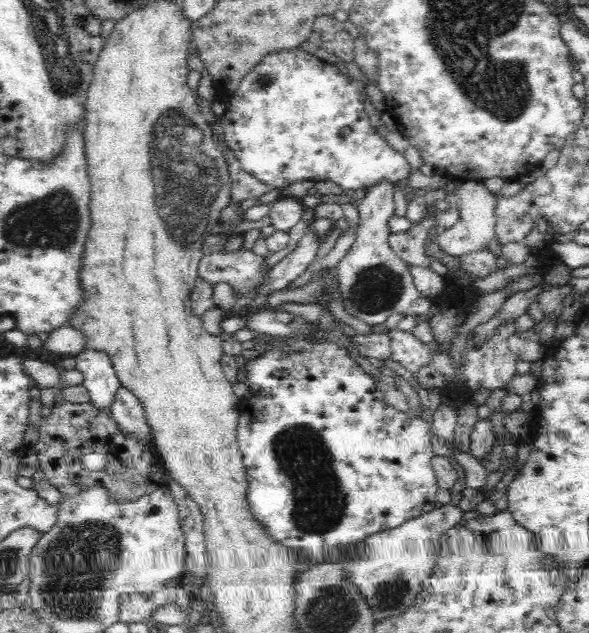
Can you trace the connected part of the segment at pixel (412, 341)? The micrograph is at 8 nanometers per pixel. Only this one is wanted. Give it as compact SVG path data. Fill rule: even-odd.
M398 328L390 331L390 347L392 347L392 360L398 364L416 372L422 364L430 364L430 346L422 344L412 331L404 331Z

